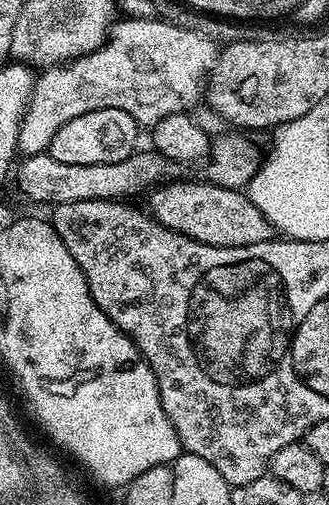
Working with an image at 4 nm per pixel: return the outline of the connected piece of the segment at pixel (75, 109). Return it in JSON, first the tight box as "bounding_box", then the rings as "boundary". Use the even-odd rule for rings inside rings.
{"bounding_box":[17,16,219,157],"boundary":[[[126,16],[113,22],[112,29],[104,45],[82,57],[74,57],[63,65],[46,68],[45,73],[36,78],[33,94],[29,100],[27,111],[21,120],[17,153],[25,157],[34,157],[46,152],[55,139],[55,133],[71,119],[79,119],[79,115],[87,115],[87,111],[99,111],[107,107],[115,107],[119,111],[127,111],[137,120],[138,126],[152,127],[167,119],[167,115],[184,113],[192,110],[197,100],[202,100],[203,86],[209,76],[209,70],[217,61],[219,49],[214,41],[196,34],[195,31],[175,27],[167,21],[149,18],[133,18]]]}

